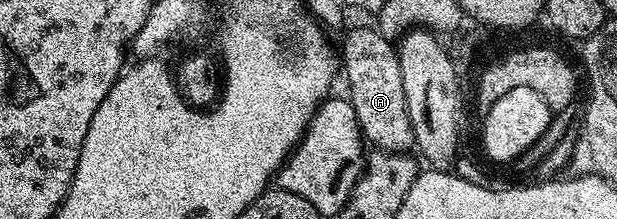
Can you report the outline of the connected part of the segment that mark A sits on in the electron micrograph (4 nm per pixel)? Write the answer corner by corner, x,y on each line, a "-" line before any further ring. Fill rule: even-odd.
374,26
355,27
345,37
341,63
343,75
349,81
349,100
364,140
380,150
402,153
410,150
414,146
412,125
406,109
399,54
394,42

